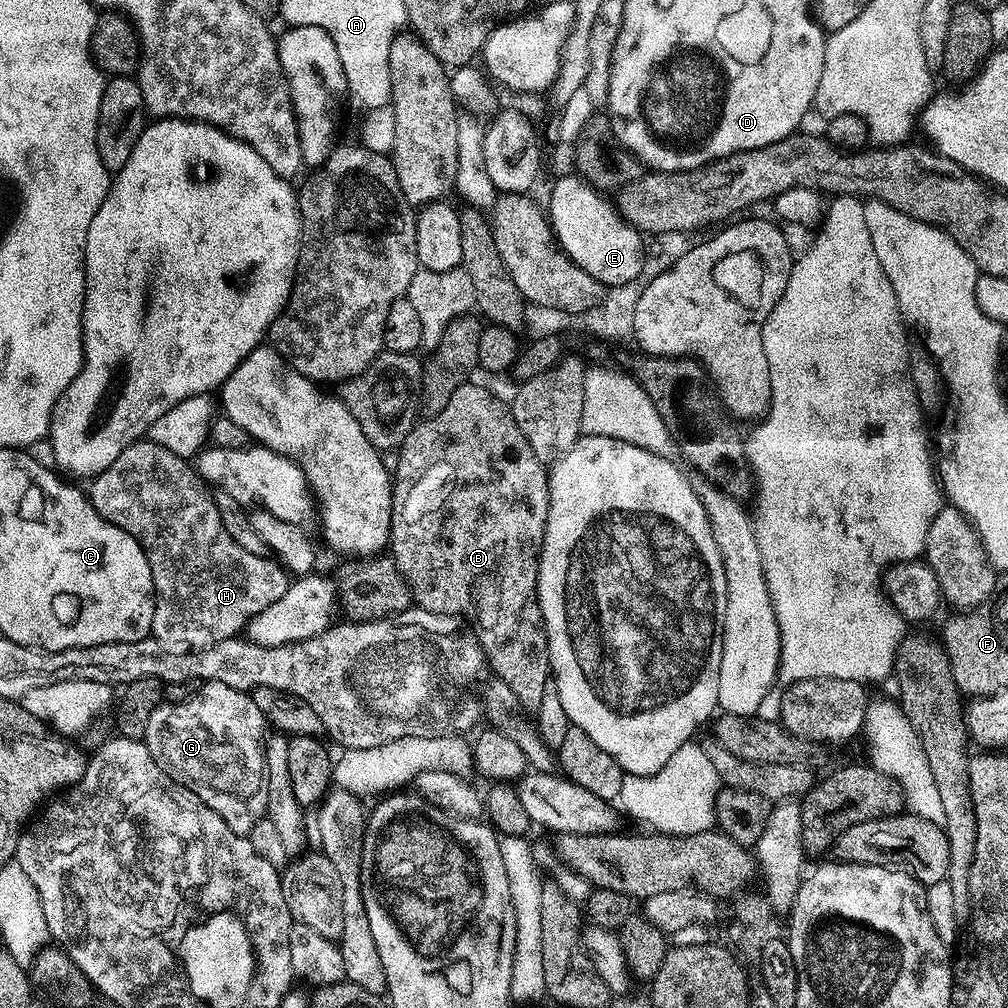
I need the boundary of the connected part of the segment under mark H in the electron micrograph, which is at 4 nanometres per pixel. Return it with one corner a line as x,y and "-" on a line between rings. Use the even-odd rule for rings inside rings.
147,438
135,440
133,444
126,446
126,450
122,450
122,454
118,454
118,458
114,458
114,466
110,466
102,475
95,477
91,484
90,499
94,510
98,510
98,514
102,518
106,518
106,522
126,530
126,534
130,534
130,538
134,538
134,542
138,542
138,546
142,546
142,550
146,554
146,562
150,562
152,590
156,602
152,636
157,640
161,640
162,643
195,650
214,646
214,642
222,642
223,640
239,637
245,631
249,621
255,618
262,610
266,610
266,606
270,606
273,602
278,602
278,598
282,598
282,594
286,594
290,583
289,573
275,559
250,554
249,551
242,550
241,546
234,542
233,538
230,538
230,534
226,532
226,527
220,517
213,489
205,484
200,473
185,457
172,454
170,450
166,450
166,446
158,446
154,441

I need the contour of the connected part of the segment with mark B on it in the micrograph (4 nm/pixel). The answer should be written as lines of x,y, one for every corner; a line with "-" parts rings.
469,382
458,386
458,390
454,390
454,394
450,394
450,402
446,402
446,406
442,406
442,410
438,410
438,414
428,416
413,424
410,434
406,434
404,443
399,449
400,461
394,470
394,479
392,481
392,534
390,537
390,555
392,561
398,566
398,570
404,575
404,580
408,584
408,588
412,592
412,598
415,607
433,612
438,618
441,616
455,616
469,620
470,630
476,635
476,641
480,643
480,648
484,652
484,659
487,667
490,669
491,675
497,676
502,682
506,682
506,686
510,686
510,690
514,690
514,694
518,698
521,708
525,713
534,714
538,710
538,705
542,702
542,690
546,690
546,686
550,683
550,669
548,667
548,639
544,633
544,619
540,613
540,599
536,596
536,579
538,578
538,566
540,565
540,551
544,545
544,531
546,530
546,518
548,517
548,468
543,464
541,453
535,452
530,446
530,442
526,438
526,434
522,434
522,430
518,426
518,422
514,418
511,407
507,403
504,404
491,392
488,388
483,388
480,384

